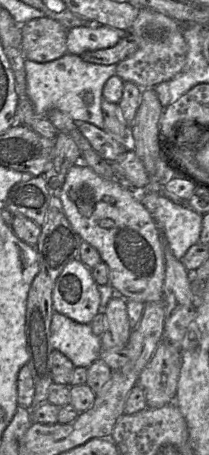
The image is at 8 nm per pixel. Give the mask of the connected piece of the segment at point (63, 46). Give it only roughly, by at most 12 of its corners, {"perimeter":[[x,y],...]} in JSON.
{"perimeter":[[48,17],[21,25],[25,59],[67,51],[68,30]]}

